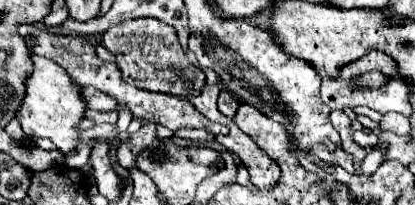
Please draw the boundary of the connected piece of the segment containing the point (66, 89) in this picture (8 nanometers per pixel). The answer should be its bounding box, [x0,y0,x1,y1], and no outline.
[16,55,86,155]

